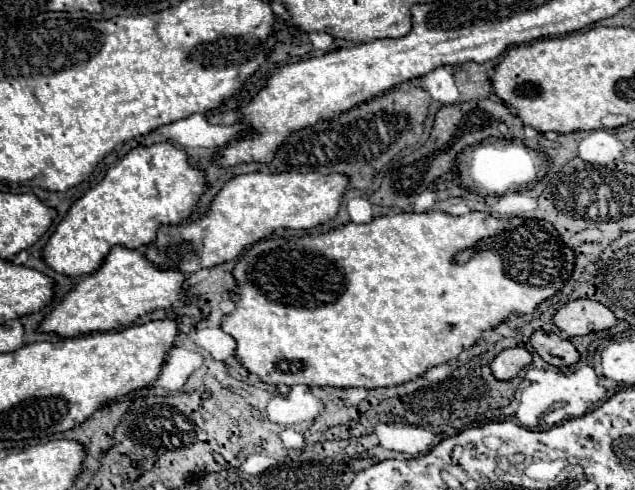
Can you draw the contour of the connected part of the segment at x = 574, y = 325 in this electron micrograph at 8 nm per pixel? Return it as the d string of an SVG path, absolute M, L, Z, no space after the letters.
M575 300L565 304L555 316L553 324L567 332L567 336L587 336L591 332L609 330L617 324L615 314L595 300Z

